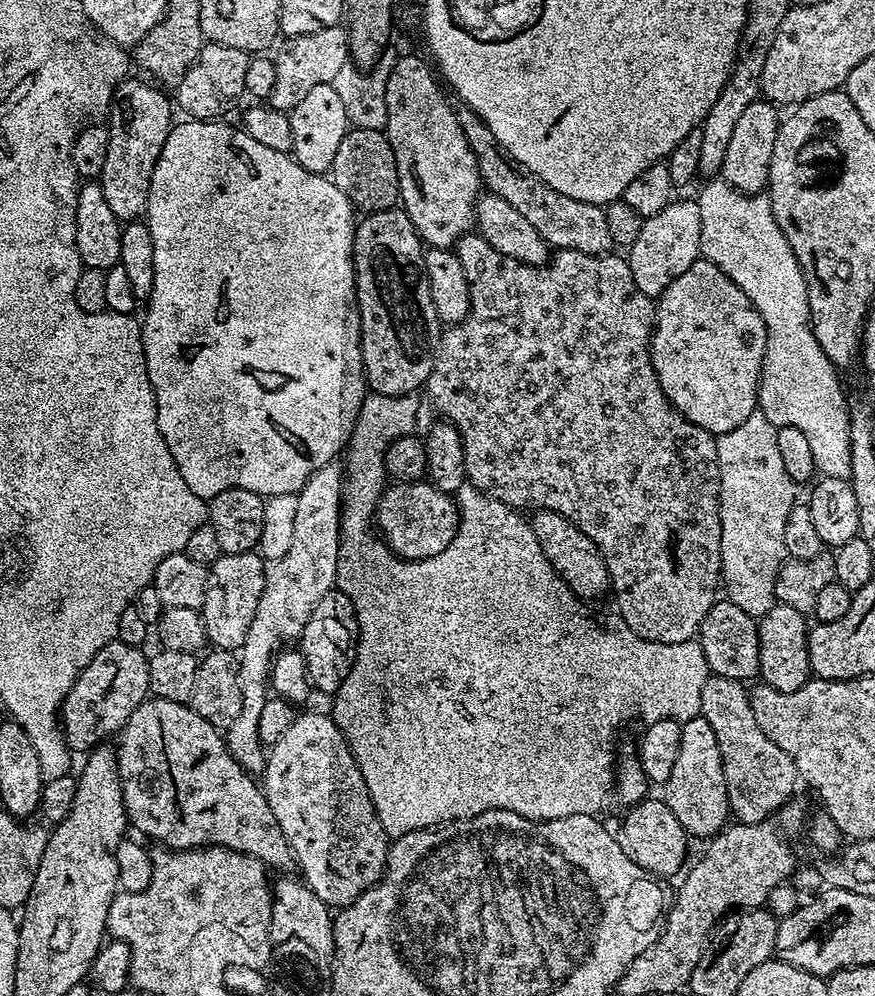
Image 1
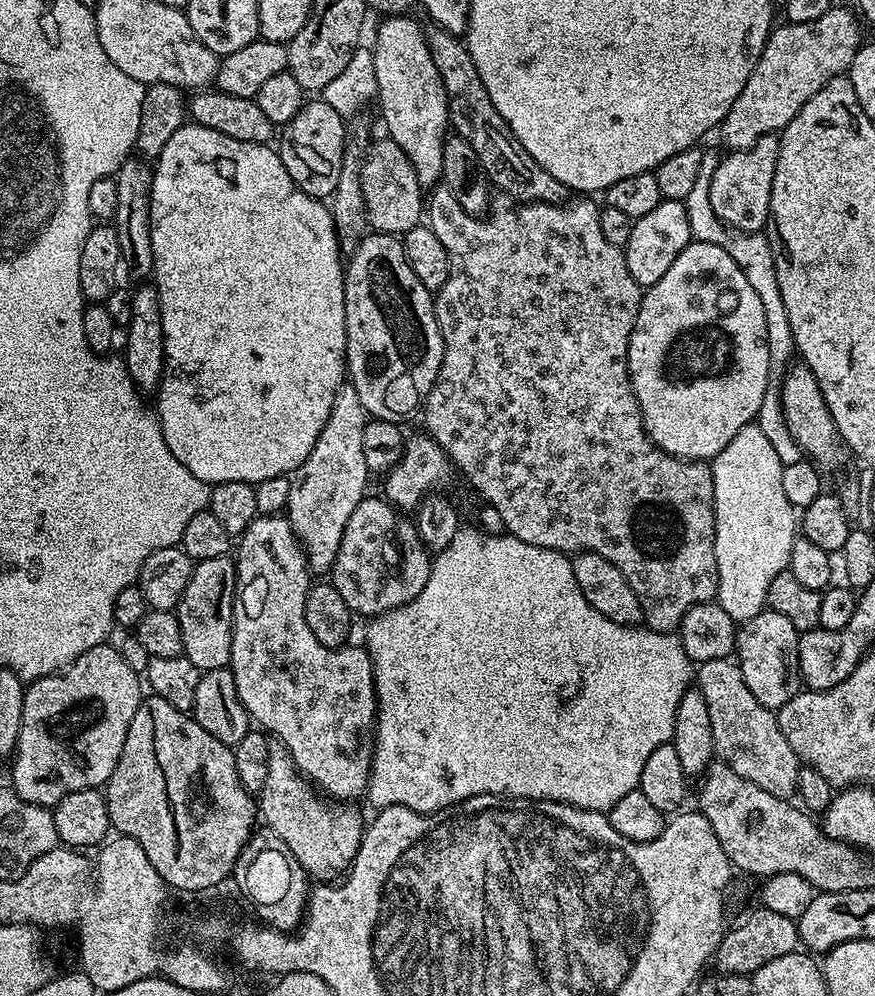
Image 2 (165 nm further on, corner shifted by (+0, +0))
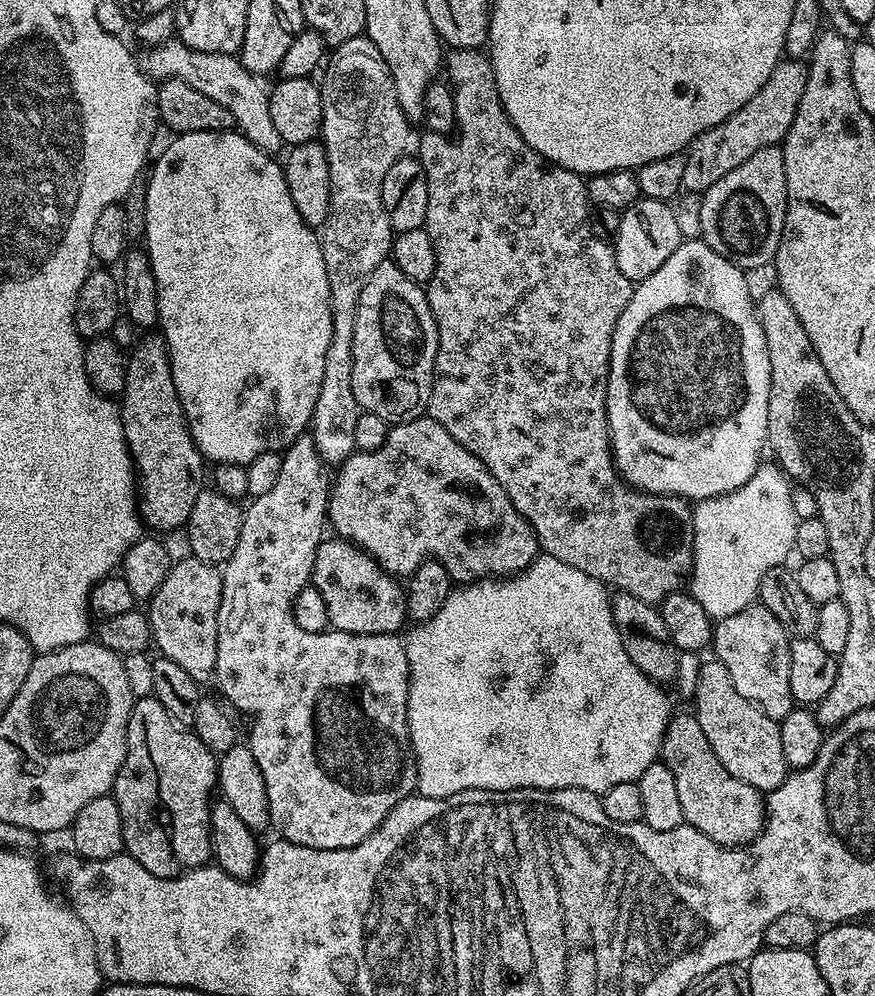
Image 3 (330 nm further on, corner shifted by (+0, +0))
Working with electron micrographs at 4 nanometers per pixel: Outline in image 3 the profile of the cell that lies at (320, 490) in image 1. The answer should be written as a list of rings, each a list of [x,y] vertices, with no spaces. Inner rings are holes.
[[[361,34],[335,45],[323,65],[323,72],[324,80],[319,81],[322,98],[320,136],[330,166],[330,210],[320,245],[326,262],[326,278],[330,282],[332,333],[326,350],[326,366],[322,366],[322,387],[318,390],[318,402],[314,402],[310,435],[325,465],[339,466],[354,451],[354,425],[362,411],[354,398],[354,318],[358,318],[358,298],[362,286],[366,286],[366,278],[374,274],[383,260],[389,259],[392,251],[394,233],[382,202],[382,178],[386,178],[390,166],[405,155],[410,122],[402,114],[402,106],[398,106],[390,70],[367,35]]]

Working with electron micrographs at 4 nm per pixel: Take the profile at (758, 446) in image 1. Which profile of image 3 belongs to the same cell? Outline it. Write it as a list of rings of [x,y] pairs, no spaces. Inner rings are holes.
[[[762,462],[754,470],[750,482],[746,482],[738,490],[699,501],[692,508],[690,591],[713,621],[738,614],[738,610],[746,610],[746,606],[753,604],[759,597],[762,574],[766,574],[766,570],[771,568],[781,567],[785,563],[784,559],[793,555],[797,518],[794,505],[790,503],[792,490],[793,485],[779,464]]]

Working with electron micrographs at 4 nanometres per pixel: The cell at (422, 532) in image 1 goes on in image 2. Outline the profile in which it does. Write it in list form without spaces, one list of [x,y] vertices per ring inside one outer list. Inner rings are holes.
[[[365,495],[350,522],[346,522],[346,534],[342,534],[342,546],[332,563],[330,582],[342,594],[346,606],[357,617],[381,616],[395,608],[408,604],[418,594],[432,573],[433,557],[422,542],[415,519],[398,514],[396,505],[389,504],[379,495]]]

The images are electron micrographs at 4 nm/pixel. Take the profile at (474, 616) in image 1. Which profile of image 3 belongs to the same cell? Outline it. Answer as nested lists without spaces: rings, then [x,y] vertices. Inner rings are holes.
[[[540,554],[529,568],[514,576],[475,580],[472,584],[453,587],[438,614],[410,628],[407,629],[408,636],[403,637],[408,663],[406,718],[412,753],[416,755],[419,795],[446,798],[471,788],[487,792],[509,792],[515,788],[577,788],[602,794],[610,790],[610,786],[622,786],[622,782],[636,783],[642,778],[646,766],[657,763],[666,726],[674,715],[674,709],[668,705],[665,689],[630,662],[630,654],[626,654],[620,633],[616,631],[609,589],[598,578],[590,578],[590,574],[574,570],[574,566],[558,562],[558,558]]]

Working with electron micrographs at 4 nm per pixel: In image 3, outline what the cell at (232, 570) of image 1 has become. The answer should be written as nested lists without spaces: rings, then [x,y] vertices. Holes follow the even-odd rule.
[[[177,559],[169,568],[162,586],[146,604],[146,615],[152,631],[152,643],[160,656],[178,662],[190,678],[211,681],[218,662],[218,610],[222,602],[221,569],[205,560]]]

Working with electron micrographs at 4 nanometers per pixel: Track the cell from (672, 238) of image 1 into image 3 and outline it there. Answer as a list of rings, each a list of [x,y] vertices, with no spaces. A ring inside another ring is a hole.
[[[636,200],[630,207],[623,209],[618,226],[618,234],[614,241],[614,251],[618,270],[626,274],[626,278],[633,282],[639,282],[650,278],[670,254],[682,242],[678,230],[678,218],[673,205],[662,200]]]

